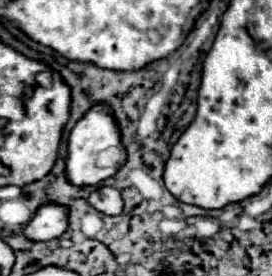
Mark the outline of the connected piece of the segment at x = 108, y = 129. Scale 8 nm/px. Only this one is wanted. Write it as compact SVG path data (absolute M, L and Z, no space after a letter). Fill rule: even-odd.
M94 104L72 128L68 138L68 164L66 164L66 176L76 186L90 186L100 184L106 178L112 178L124 164L126 164L126 148L120 138L120 126L106 108L106 104Z

